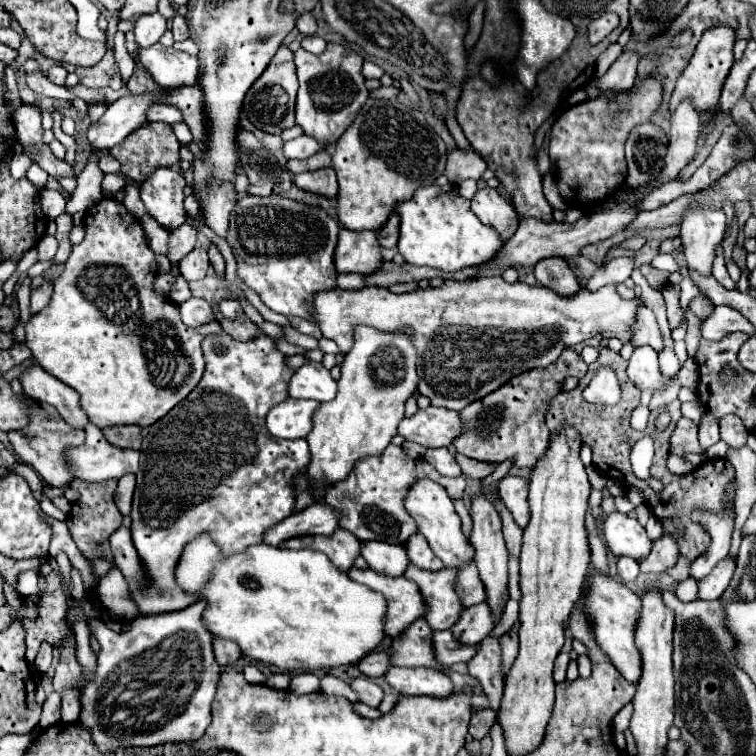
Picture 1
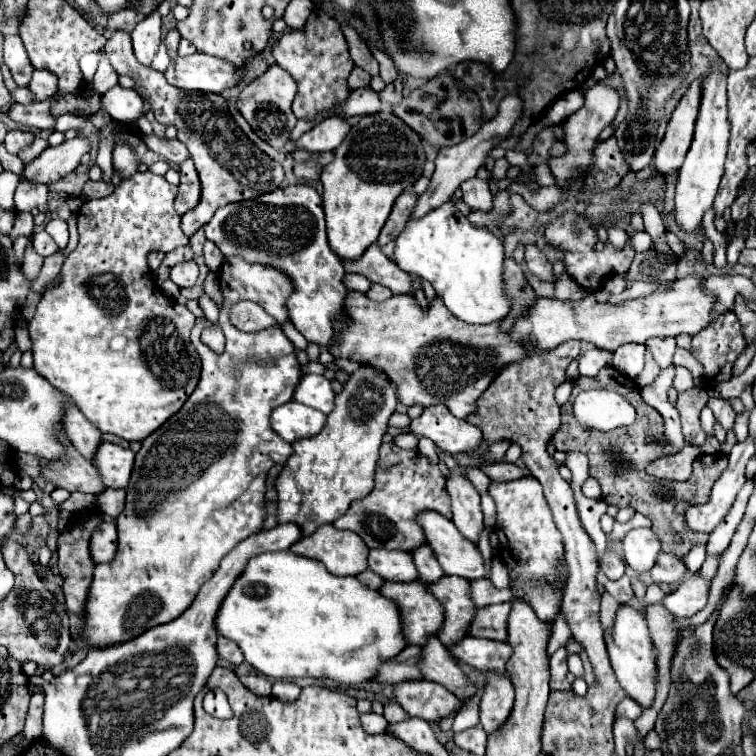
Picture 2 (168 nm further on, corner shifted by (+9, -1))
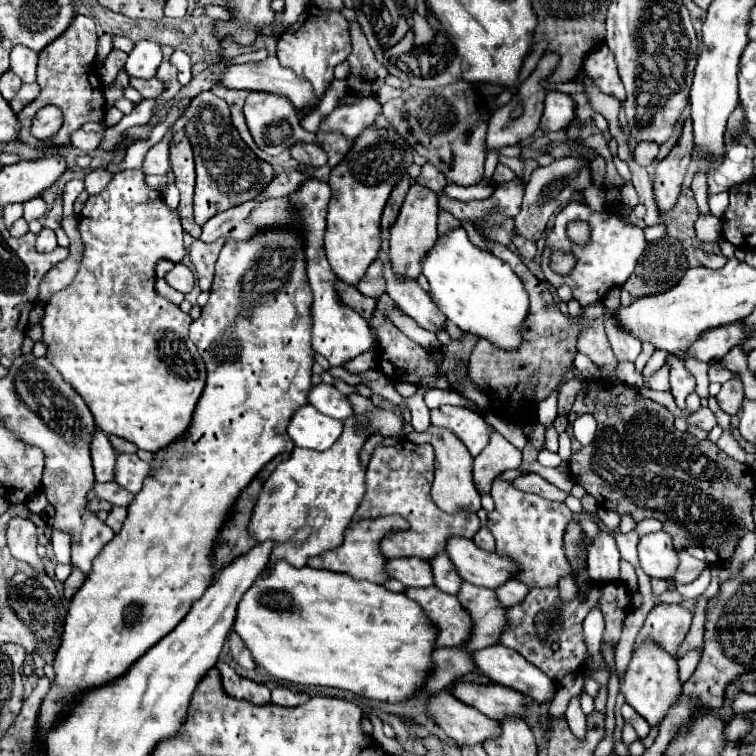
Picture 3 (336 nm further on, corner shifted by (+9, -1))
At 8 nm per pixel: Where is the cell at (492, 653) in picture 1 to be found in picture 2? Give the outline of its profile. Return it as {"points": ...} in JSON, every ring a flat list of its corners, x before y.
{"points":[[486,672,486,674,488,674,488,684,484,688,478,710,484,732,492,734,510,716,510,710,514,706,514,686,502,674,494,674,494,672]]}

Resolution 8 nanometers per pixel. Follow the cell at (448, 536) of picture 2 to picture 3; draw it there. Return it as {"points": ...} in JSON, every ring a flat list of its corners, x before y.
{"points":[[450,538,446,542,446,554,452,560,458,576,474,586,498,588,514,574,514,570,518,570,510,558,484,552,468,538]]}

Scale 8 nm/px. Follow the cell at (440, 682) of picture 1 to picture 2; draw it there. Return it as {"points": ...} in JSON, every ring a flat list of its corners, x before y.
{"points":[[430,680,400,682,394,688,394,698,410,716,418,716,426,722,440,722,458,712,464,704,464,700,456,698,442,684]]}

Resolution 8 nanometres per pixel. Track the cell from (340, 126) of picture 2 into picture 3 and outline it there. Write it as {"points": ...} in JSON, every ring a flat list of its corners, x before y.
{"points":[[374,96,364,98,354,106,338,106,332,114,324,116,320,122,322,132,340,132,346,138,356,138,362,128,372,126,374,118,380,114,382,106]]}

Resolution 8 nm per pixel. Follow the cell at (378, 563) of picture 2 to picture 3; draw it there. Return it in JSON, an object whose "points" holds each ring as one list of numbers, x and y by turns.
{"points":[[390,558,386,560,386,572,390,578,400,580,404,586,426,588,434,584,430,564,422,558]]}

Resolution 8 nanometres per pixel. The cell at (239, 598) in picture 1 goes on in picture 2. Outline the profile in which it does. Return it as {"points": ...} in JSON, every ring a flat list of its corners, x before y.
{"points":[[282,550,282,552,266,552,260,554,256,558,252,558,246,566,246,572,236,580,236,584,232,586,230,594,226,596,226,600,222,602,222,608,218,610,216,616,216,628,222,636,234,640,240,650,244,652,244,658,248,664,252,664,258,672,262,672,264,676,276,678,276,680,294,680,294,678,332,678,340,684,348,684,348,686,356,686,362,682,370,682,376,678,378,668,382,662,394,658,400,654,400,650,406,648,406,642,402,642,402,618,398,618,398,606,394,606,394,602,390,602,390,598,382,598,382,594,378,594,378,590,372,590,368,586,364,586,356,576,332,576,326,566,322,566,322,562,314,562,310,558,300,558,296,554,292,554,290,550]]}

